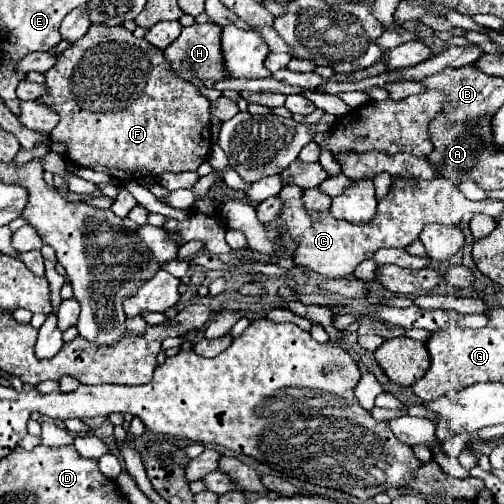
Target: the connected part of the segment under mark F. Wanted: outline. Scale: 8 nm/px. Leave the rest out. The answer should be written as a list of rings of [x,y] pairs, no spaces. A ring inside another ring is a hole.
[[[94,23],[88,33],[78,39],[72,47],[68,47],[56,61],[56,65],[46,71],[46,85],[48,85],[48,95],[40,97],[38,101],[52,107],[54,111],[58,111],[60,115],[60,123],[52,129],[52,139],[56,141],[64,141],[68,145],[66,151],[66,159],[72,161],[74,165],[82,165],[94,171],[104,171],[108,173],[112,179],[116,181],[140,181],[144,177],[160,177],[164,171],[172,171],[172,173],[180,173],[180,171],[196,171],[210,155],[212,151],[212,135],[210,135],[210,101],[206,97],[202,97],[198,93],[198,89],[184,81],[184,79],[176,79],[176,75],[172,75],[172,67],[168,67],[166,59],[164,59],[164,51],[158,47],[152,47],[146,39],[136,39],[130,31],[126,31],[122,25],[120,27],[108,27],[108,25],[100,25]]]

